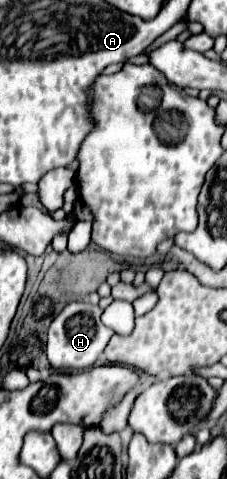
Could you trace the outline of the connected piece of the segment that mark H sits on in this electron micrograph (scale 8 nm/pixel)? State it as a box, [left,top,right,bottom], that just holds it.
[46,302,114,370]

